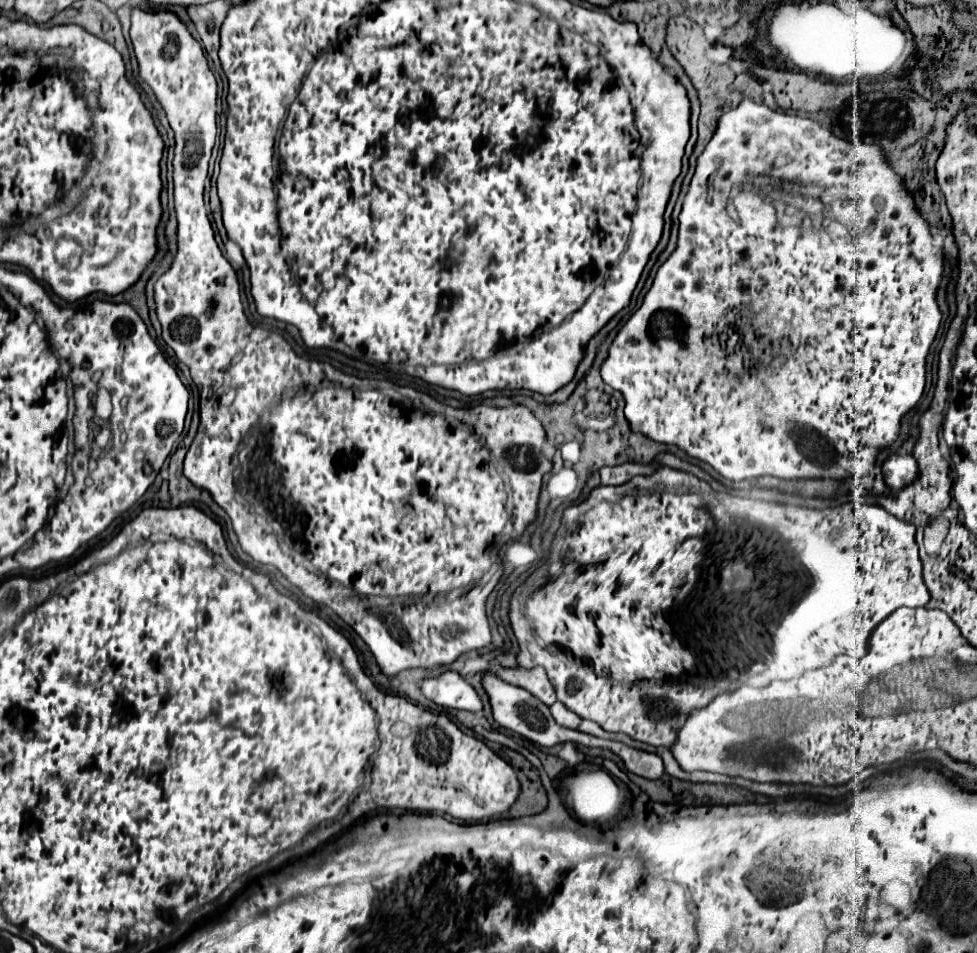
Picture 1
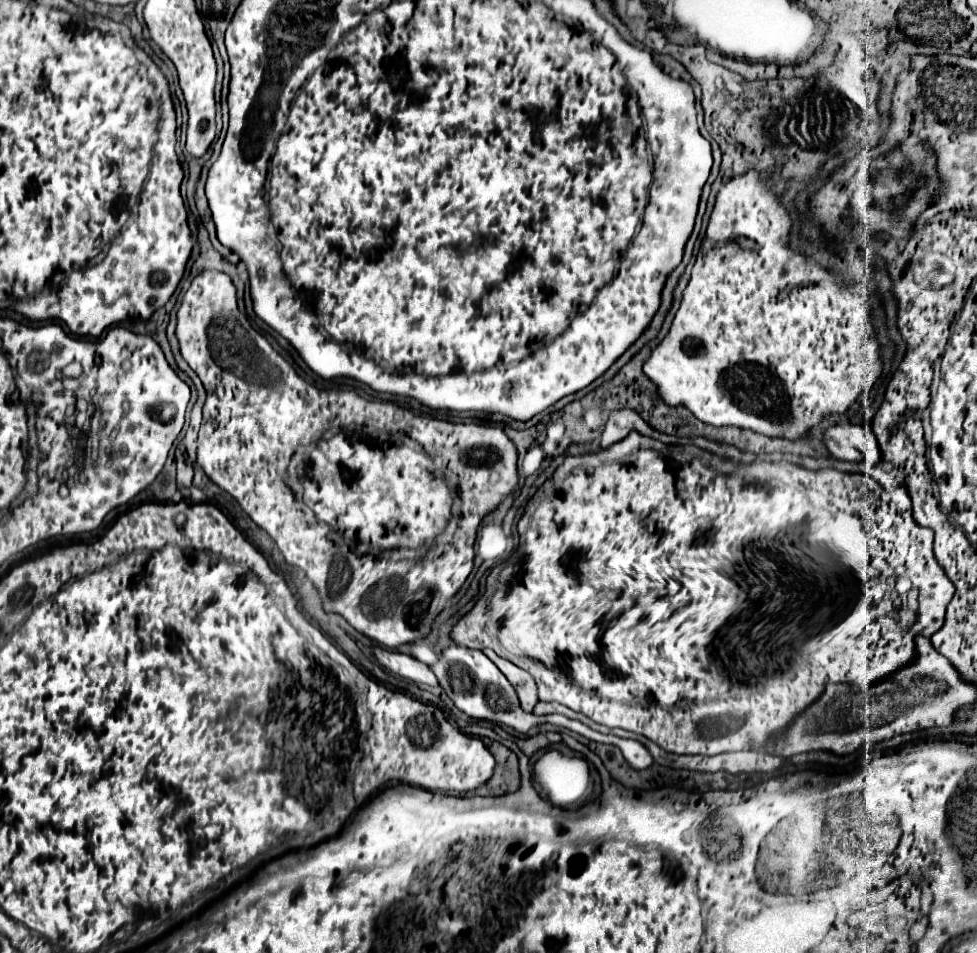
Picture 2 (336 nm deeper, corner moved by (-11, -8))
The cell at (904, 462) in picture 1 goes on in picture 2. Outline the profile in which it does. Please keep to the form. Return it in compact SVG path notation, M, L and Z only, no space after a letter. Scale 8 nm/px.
M832 424L832 426L828 426L824 430L824 446L828 448L828 452L834 458L840 458L840 460L868 462L870 466L876 466L880 462L880 450L878 450L876 438L858 424Z

